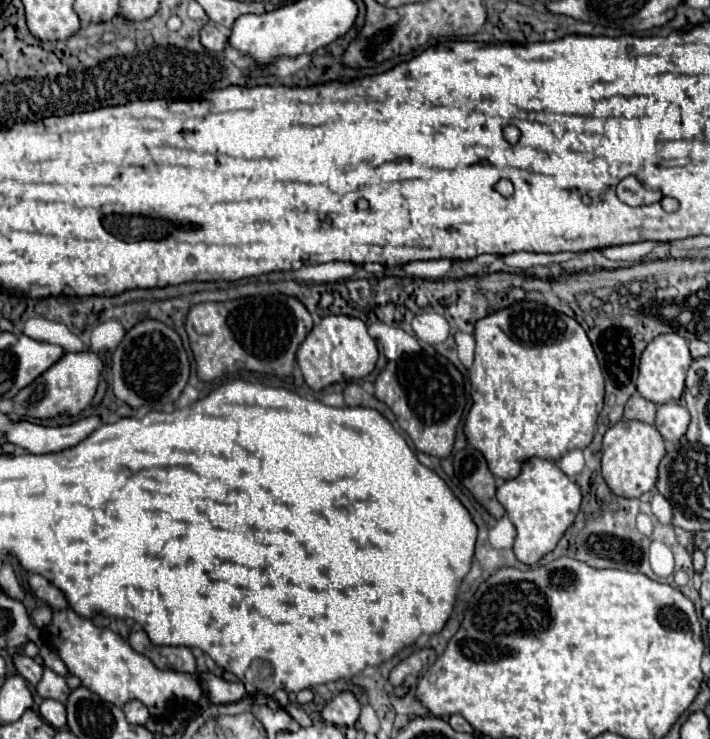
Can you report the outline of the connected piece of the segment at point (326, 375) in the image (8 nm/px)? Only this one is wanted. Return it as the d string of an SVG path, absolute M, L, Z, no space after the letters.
M325 316L307 334L297 350L297 364L303 372L307 386L315 392L325 390L331 384L349 382L355 378L365 378L373 372L377 362L377 344L367 334L367 326L359 318L349 316Z

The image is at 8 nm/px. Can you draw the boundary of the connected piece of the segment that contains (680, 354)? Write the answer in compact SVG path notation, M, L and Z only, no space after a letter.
M679 334L657 336L653 342L649 342L649 346L645 348L641 356L639 380L637 380L639 394L657 406L679 400L685 388L685 376L687 376L687 368L691 366L691 362L693 358L689 354L689 342L685 338L681 338Z

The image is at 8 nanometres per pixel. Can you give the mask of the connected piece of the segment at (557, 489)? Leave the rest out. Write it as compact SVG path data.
M531 458L523 464L517 478L503 482L497 488L497 500L507 510L507 516L517 528L515 556L523 564L537 564L545 554L555 550L557 542L563 538L567 528L575 522L581 508L581 490L575 480L567 478L551 460Z

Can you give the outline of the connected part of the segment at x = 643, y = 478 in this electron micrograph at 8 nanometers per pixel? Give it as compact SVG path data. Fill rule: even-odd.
M621 420L611 426L603 438L603 478L617 496L639 498L655 488L655 480L659 478L659 462L665 454L665 442L655 426L637 420Z

